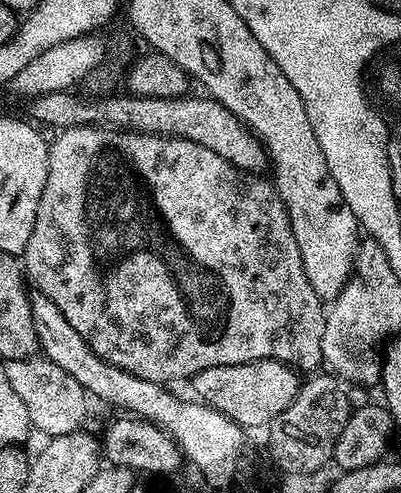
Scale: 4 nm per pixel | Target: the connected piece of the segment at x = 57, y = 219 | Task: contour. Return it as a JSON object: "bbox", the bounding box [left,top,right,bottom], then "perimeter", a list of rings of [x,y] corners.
{"bbox":[22,126,326,384],"perimeter":[[[75,126],[75,127],[74,127],[74,128],[66,128],[66,129],[65,129],[65,130],[62,130],[62,131],[59,131],[59,133],[57,133],[57,134],[56,134],[56,135],[55,135],[55,136],[56,136],[56,137],[57,137],[57,138],[56,138],[56,139],[55,139],[55,138],[54,138],[54,137],[53,137],[53,138],[52,138],[52,139],[51,139],[51,141],[49,141],[49,144],[48,144],[48,171],[47,171],[47,172],[46,172],[46,186],[45,186],[45,187],[44,187],[44,188],[42,188],[42,198],[41,198],[41,199],[40,199],[40,200],[38,200],[38,212],[37,212],[37,215],[36,215],[36,216],[34,216],[34,226],[33,226],[33,231],[32,231],[32,232],[30,232],[30,240],[29,240],[29,241],[28,241],[28,243],[27,243],[27,244],[26,244],[26,248],[25,248],[25,249],[24,249],[24,253],[23,253],[23,255],[22,255],[22,269],[23,269],[23,271],[24,271],[24,273],[25,273],[25,275],[26,275],[26,278],[27,278],[27,281],[28,281],[28,282],[29,282],[29,283],[31,283],[31,285],[32,285],[32,282],[33,282],[33,284],[34,284],[34,285],[36,285],[36,287],[35,287],[35,289],[36,289],[36,290],[37,290],[37,291],[39,291],[39,293],[41,293],[41,294],[44,294],[44,295],[45,295],[45,296],[46,296],[46,297],[47,297],[47,298],[49,298],[49,299],[50,299],[50,300],[54,300],[54,305],[55,305],[55,306],[57,306],[57,308],[59,308],[59,310],[61,310],[61,311],[62,311],[62,316],[66,316],[66,320],[67,320],[67,321],[68,321],[68,322],[69,322],[69,324],[71,324],[71,326],[72,326],[72,327],[73,327],[73,328],[74,328],[74,332],[78,332],[78,336],[82,336],[82,340],[86,340],[86,344],[90,344],[90,348],[94,348],[94,352],[98,352],[98,356],[102,356],[102,360],[106,360],[106,361],[107,361],[107,362],[108,362],[108,363],[110,363],[110,365],[111,365],[111,366],[117,366],[117,367],[118,367],[118,368],[122,368],[122,369],[123,369],[123,370],[125,370],[125,371],[126,371],[126,372],[130,372],[130,373],[131,373],[131,374],[133,374],[133,375],[134,375],[134,376],[138,376],[138,377],[139,377],[139,378],[141,378],[141,379],[142,379],[142,380],[150,380],[150,381],[151,381],[151,382],[158,382],[158,383],[161,383],[161,384],[173,384],[173,383],[172,383],[172,382],[180,382],[180,381],[182,381],[182,380],[183,380],[183,378],[184,378],[184,381],[185,381],[185,380],[191,380],[191,379],[192,379],[192,377],[194,377],[194,376],[195,376],[195,375],[196,375],[196,374],[197,374],[197,373],[198,373],[198,372],[202,372],[202,368],[218,368],[218,367],[219,367],[219,366],[221,366],[221,365],[222,365],[222,364],[246,364],[246,363],[247,363],[247,362],[253,362],[253,361],[254,361],[254,360],[266,360],[266,359],[267,359],[267,358],[276,358],[276,359],[278,359],[278,361],[279,361],[279,362],[285,362],[285,363],[286,363],[286,365],[288,365],[288,366],[290,366],[290,367],[292,367],[292,369],[293,369],[293,370],[295,370],[295,371],[297,371],[297,372],[305,372],[305,371],[304,371],[304,370],[312,370],[312,371],[308,371],[308,372],[316,372],[316,371],[319,371],[319,370],[320,370],[320,369],[321,369],[321,366],[322,366],[322,363],[323,363],[323,360],[324,360],[324,357],[323,357],[323,356],[322,356],[322,332],[323,332],[323,331],[324,331],[324,315],[325,315],[325,313],[326,313],[326,306],[325,306],[325,303],[324,303],[324,302],[323,302],[323,301],[322,301],[322,300],[321,300],[321,299],[320,299],[320,297],[319,297],[319,296],[318,296],[318,292],[314,292],[314,287],[313,287],[313,286],[311,286],[311,285],[310,285],[310,280],[309,280],[309,279],[308,279],[308,278],[307,278],[307,276],[306,276],[306,268],[302,268],[302,252],[298,252],[298,240],[294,240],[294,232],[293,232],[293,231],[292,231],[292,229],[291,229],[291,228],[290,228],[290,220],[289,220],[289,219],[288,219],[288,213],[287,213],[287,212],[286,212],[286,208],[285,208],[285,207],[284,207],[284,205],[283,205],[283,204],[282,204],[282,200],[281,200],[281,199],[280,199],[280,197],[278,197],[278,195],[276,195],[276,187],[275,187],[275,185],[273,185],[273,183],[272,183],[272,182],[271,182],[271,181],[268,181],[268,180],[265,180],[265,179],[264,179],[264,178],[263,178],[263,177],[260,177],[260,176],[249,176],[249,175],[248,175],[248,174],[247,174],[247,173],[244,173],[244,172],[241,172],[241,171],[239,171],[239,170],[237,170],[237,169],[236,169],[236,167],[235,167],[235,166],[231,166],[231,165],[230,165],[230,163],[228,163],[228,162],[227,162],[227,161],[226,161],[226,160],[222,160],[222,156],[218,156],[218,152],[210,152],[210,148],[202,148],[202,144],[194,144],[194,143],[193,143],[193,142],[191,142],[191,141],[190,141],[190,140],[186,140],[186,139],[185,139],[185,138],[166,138],[166,137],[164,137],[164,135],[162,135],[162,134],[137,134],[137,133],[136,133],[136,131],[135,131],[135,130],[114,130],[114,129],[111,129],[111,128],[109,128],[109,127],[107,127],[107,126]]]}

